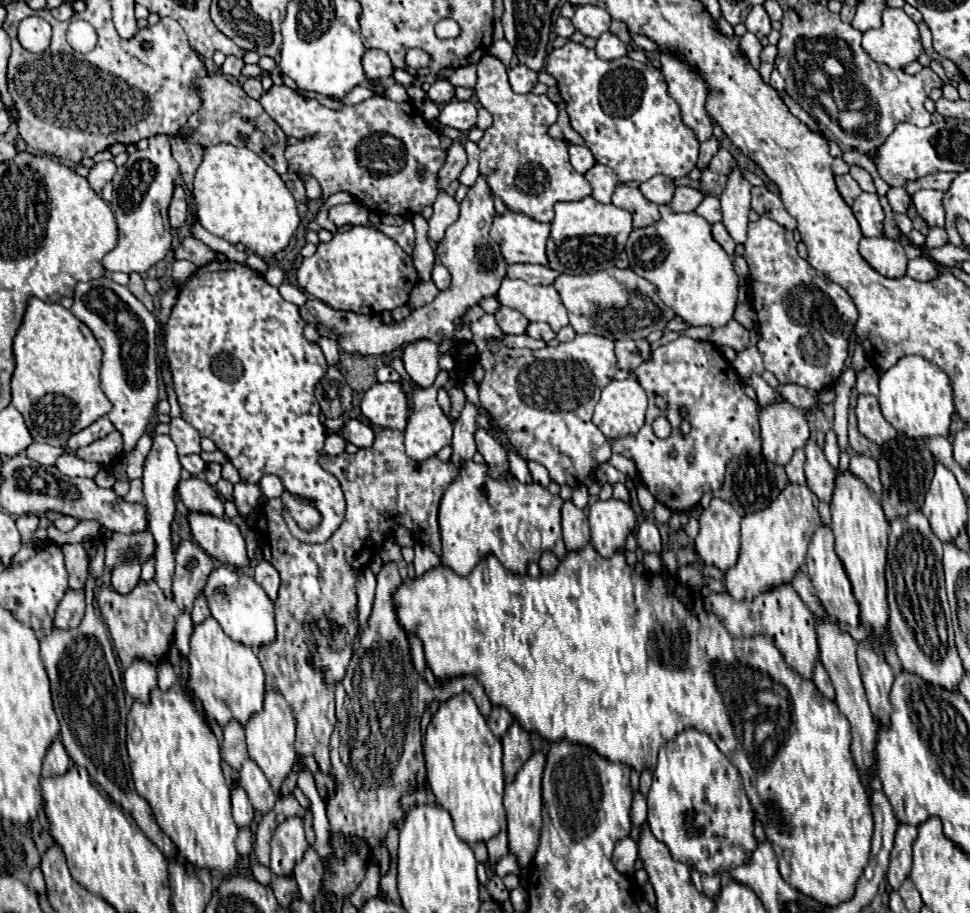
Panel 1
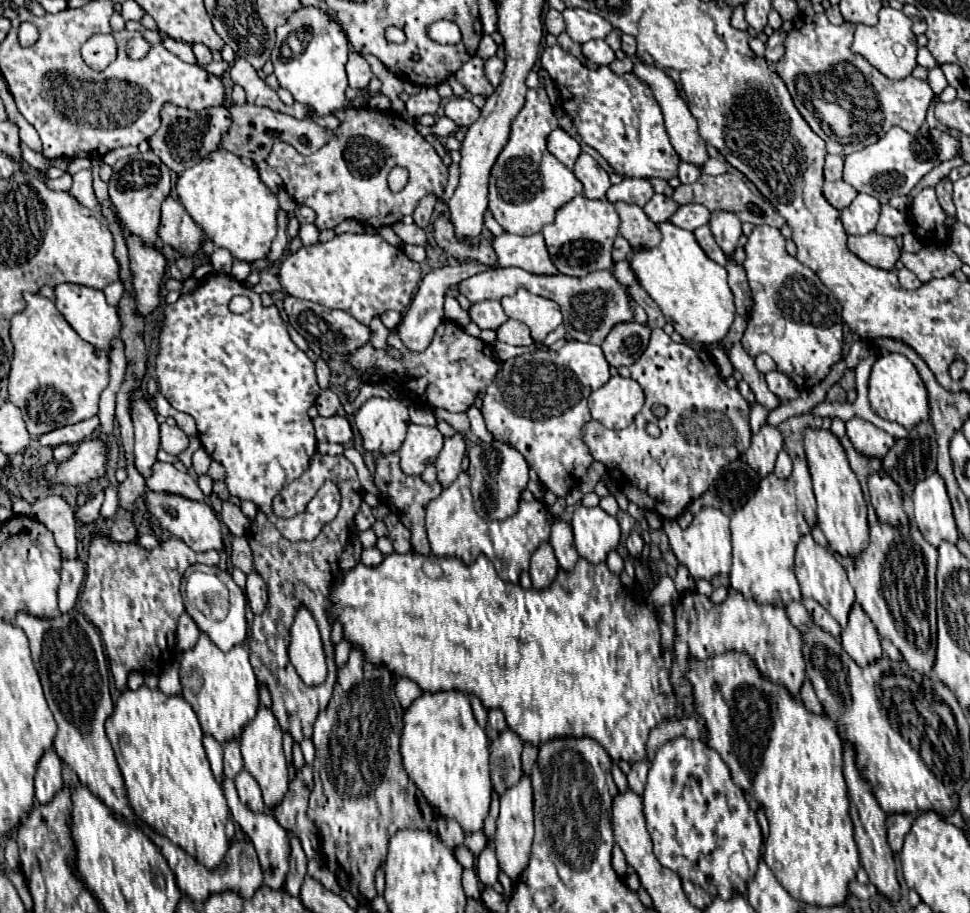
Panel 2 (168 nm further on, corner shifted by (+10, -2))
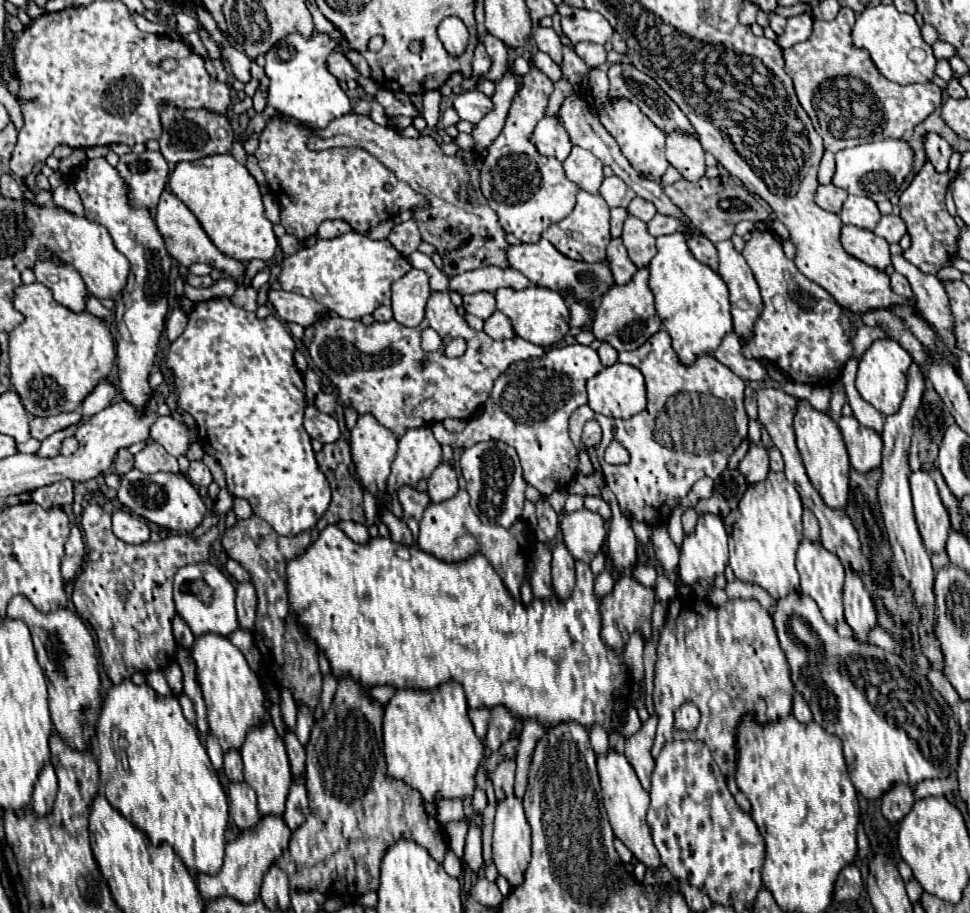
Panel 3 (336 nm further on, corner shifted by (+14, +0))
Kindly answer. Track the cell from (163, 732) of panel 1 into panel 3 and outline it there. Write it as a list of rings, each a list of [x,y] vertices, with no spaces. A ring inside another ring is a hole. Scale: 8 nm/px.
[[[124,679],[120,685],[114,685],[100,711],[96,725],[96,745],[94,753],[100,767],[100,783],[104,785],[106,799],[114,809],[118,809],[130,823],[144,831],[152,843],[170,843],[184,865],[194,873],[216,875],[224,859],[224,831],[228,825],[228,799],[218,781],[216,771],[206,755],[204,745],[198,739],[196,727],[186,721],[182,715],[180,703],[174,697],[160,697],[150,685],[134,685],[130,679]],[[118,737],[128,741],[128,769],[124,769],[118,753]]]

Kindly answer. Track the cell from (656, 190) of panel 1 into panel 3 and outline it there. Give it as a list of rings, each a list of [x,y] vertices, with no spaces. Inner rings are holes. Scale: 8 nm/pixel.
[[[616,175],[604,179],[604,183],[600,187],[600,195],[608,203],[608,207],[624,207],[624,209],[636,197],[636,193],[620,177],[616,177]]]

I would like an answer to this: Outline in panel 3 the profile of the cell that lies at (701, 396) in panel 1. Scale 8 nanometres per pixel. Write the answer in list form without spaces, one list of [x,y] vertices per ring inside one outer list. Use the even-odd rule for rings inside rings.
[[[666,331],[654,333],[636,351],[620,353],[618,361],[638,367],[644,375],[648,391],[646,409],[618,425],[618,419],[598,415],[588,405],[582,405],[570,417],[570,437],[578,449],[586,451],[580,439],[582,427],[588,419],[600,423],[602,443],[596,455],[604,471],[604,481],[632,519],[650,523],[650,509],[666,519],[698,479],[718,477],[726,469],[730,455],[748,433],[748,415],[744,409],[746,385],[712,355],[698,355],[690,365],[682,363]],[[610,441],[618,441],[628,449],[630,463],[626,467],[614,467],[604,461],[604,449]]]

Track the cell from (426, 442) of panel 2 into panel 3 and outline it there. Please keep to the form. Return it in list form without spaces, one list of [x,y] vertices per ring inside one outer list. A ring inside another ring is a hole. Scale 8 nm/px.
[[[428,425],[408,429],[398,441],[398,453],[392,463],[386,491],[392,495],[398,487],[416,487],[420,479],[428,479],[434,467],[442,463],[440,443],[434,439]]]

